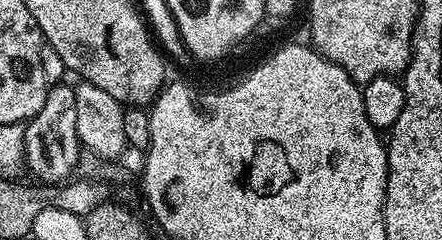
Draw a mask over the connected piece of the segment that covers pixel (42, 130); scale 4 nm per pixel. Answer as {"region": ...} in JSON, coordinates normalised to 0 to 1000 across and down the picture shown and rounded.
{"region":[[[136,342],[109,379],[102,442],[59,521],[57,667],[79,696],[93,746],[143,758],[161,733],[156,725],[179,667],[179,633],[170,375],[158,346]]]}

